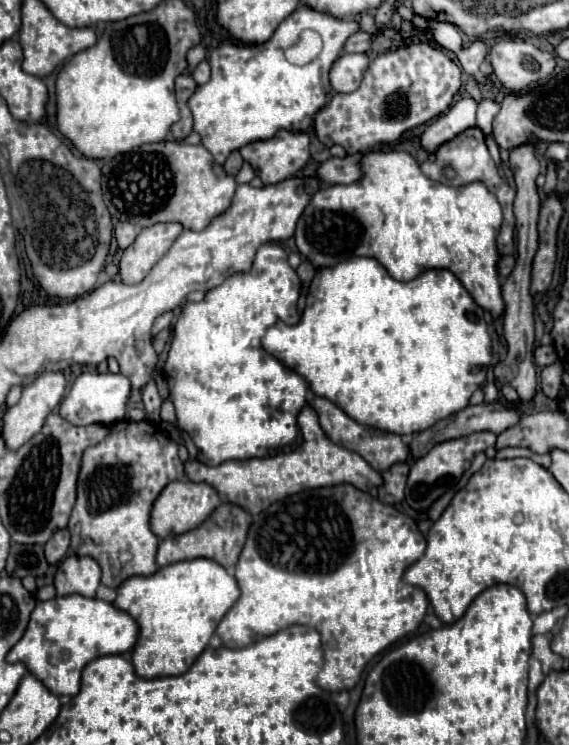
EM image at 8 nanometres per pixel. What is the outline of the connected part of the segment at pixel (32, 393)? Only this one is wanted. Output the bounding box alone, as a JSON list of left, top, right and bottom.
[2,371,66,449]

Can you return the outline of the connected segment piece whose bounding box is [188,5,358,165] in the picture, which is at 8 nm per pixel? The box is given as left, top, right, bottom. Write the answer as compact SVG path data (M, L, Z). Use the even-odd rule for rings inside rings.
M300 5L278 25L266 43L240 45L226 41L214 49L208 59L212 77L208 83L196 87L188 103L194 115L194 131L198 131L202 145L214 155L214 161L224 165L230 151L238 151L246 143L258 139L272 139L278 129L306 131L328 99L328 71L340 57L346 39L356 31L358 23L354 19L336 19ZM304 29L318 31L324 45L316 61L298 67L286 61L284 51L298 41L298 35Z

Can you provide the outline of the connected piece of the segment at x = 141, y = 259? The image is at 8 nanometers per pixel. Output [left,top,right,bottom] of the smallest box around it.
[120,223,182,285]

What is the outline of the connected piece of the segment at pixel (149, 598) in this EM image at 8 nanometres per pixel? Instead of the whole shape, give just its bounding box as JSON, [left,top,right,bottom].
[114,559,238,679]

